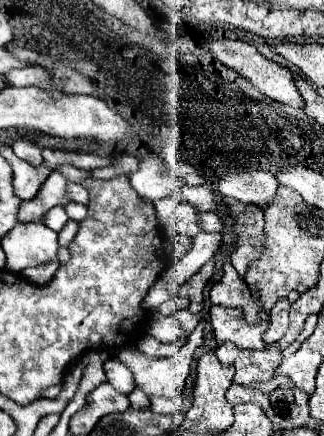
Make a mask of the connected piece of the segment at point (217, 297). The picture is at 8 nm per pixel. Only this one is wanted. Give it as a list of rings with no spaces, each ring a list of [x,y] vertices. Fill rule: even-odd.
[[[229,260],[223,264],[223,276],[211,286],[211,304],[227,308],[243,308],[245,318],[251,324],[257,324],[257,304],[253,304],[249,286],[235,272]]]

